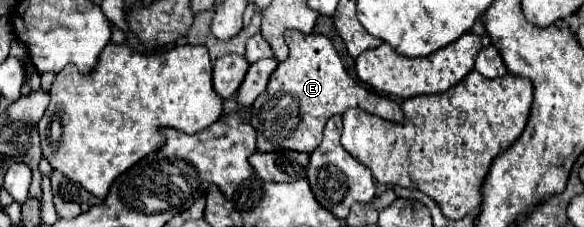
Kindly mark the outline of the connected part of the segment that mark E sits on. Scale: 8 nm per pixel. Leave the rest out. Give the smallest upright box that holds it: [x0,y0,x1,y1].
[251,30,403,152]

